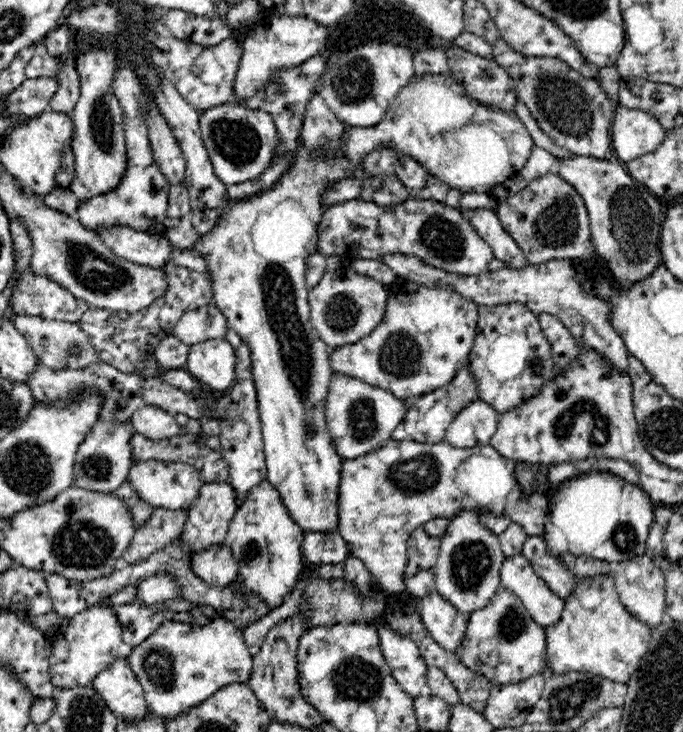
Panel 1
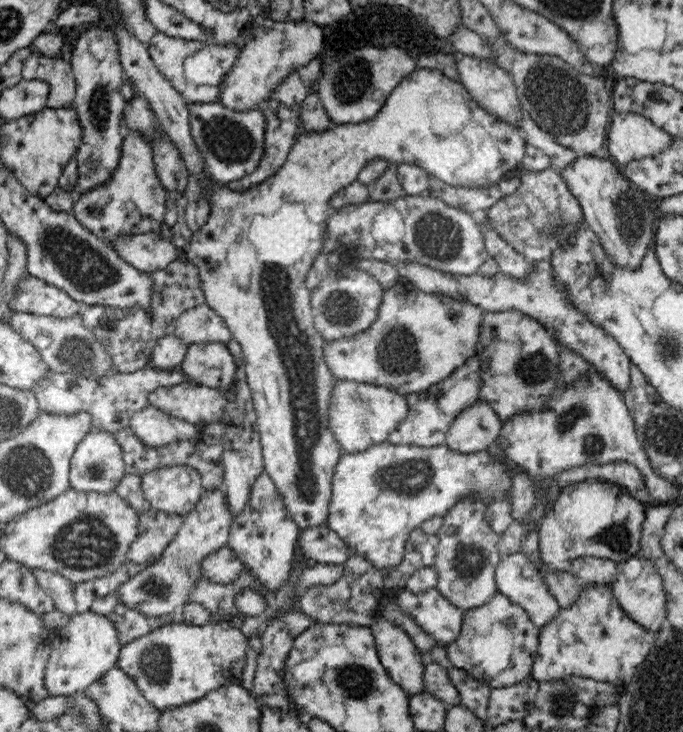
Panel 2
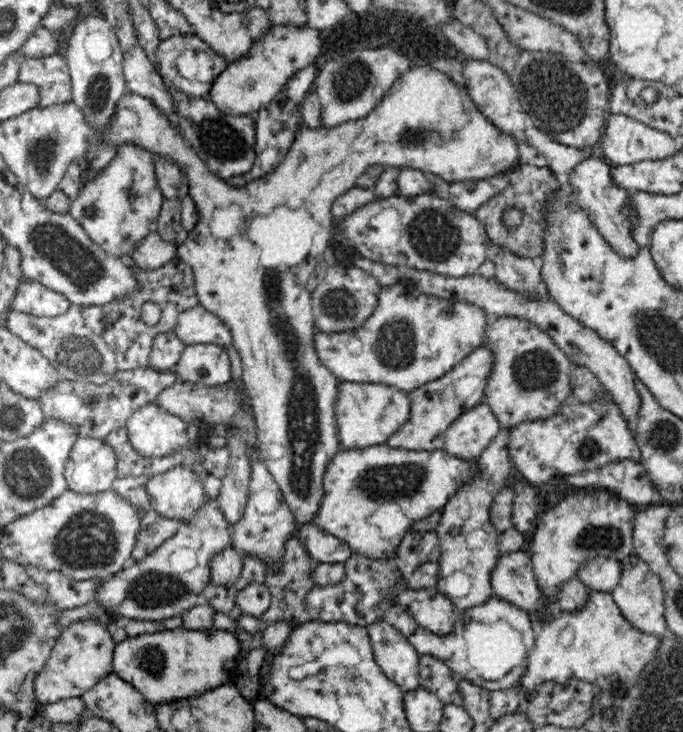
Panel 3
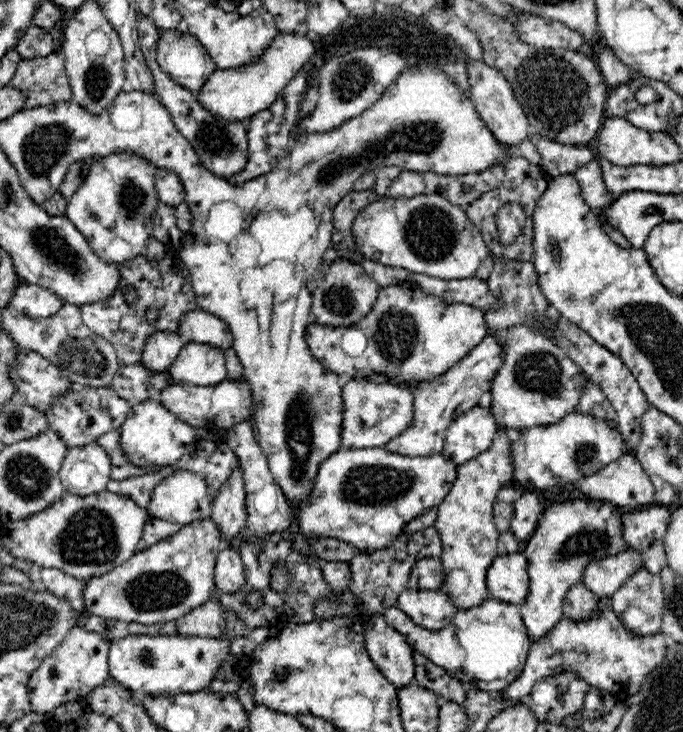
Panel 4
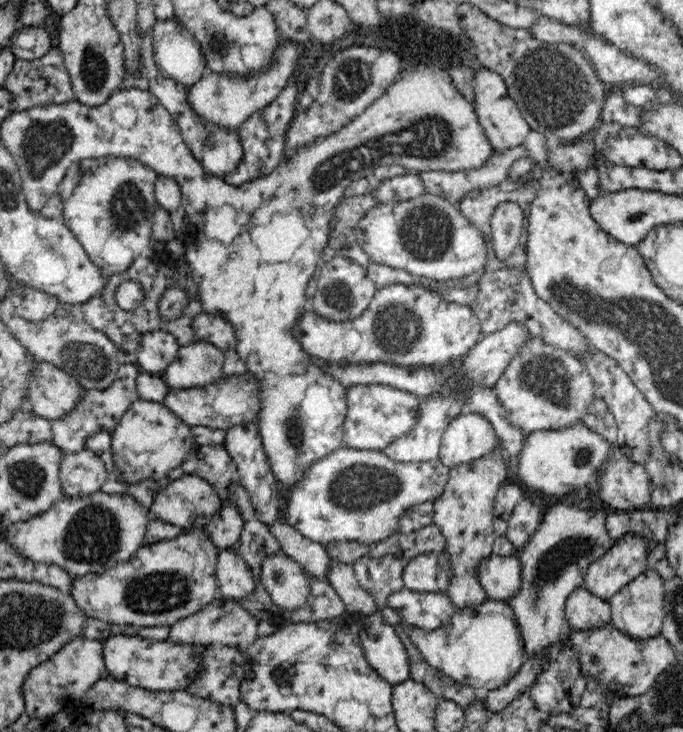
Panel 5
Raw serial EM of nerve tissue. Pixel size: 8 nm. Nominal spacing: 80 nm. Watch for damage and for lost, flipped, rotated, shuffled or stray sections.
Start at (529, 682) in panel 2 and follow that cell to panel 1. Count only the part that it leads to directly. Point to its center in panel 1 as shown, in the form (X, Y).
(508, 707)

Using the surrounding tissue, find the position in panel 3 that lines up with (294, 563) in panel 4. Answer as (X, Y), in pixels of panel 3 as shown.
(294, 563)

